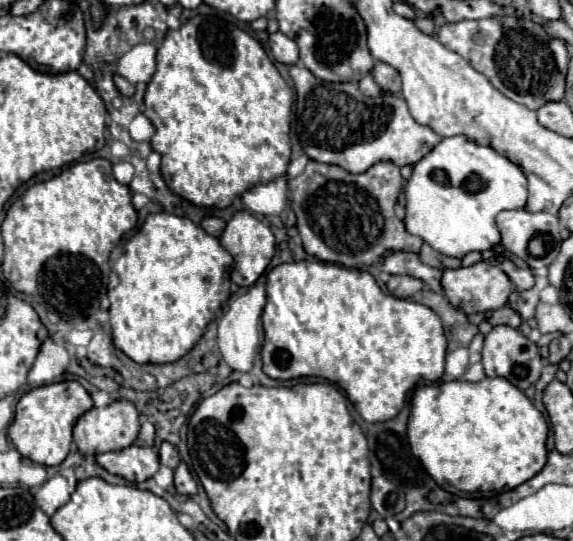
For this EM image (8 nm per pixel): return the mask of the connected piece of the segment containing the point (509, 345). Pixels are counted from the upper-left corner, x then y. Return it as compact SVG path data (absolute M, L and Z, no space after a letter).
M496 325L484 339L482 349L482 365L486 369L488 377L506 377L516 385L518 389L526 391L530 385L534 385L542 373L542 357L538 353L538 345L528 341L518 329L512 329L508 325Z

